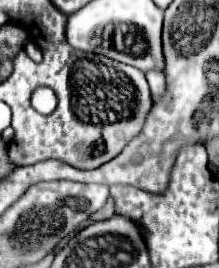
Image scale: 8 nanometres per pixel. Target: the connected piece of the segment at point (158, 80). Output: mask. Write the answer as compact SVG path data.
M150 71L150 73L146 73L146 79L148 79L148 85L150 85L150 91L152 91L154 101L158 101L158 99L166 93L164 73L160 73L160 71Z

